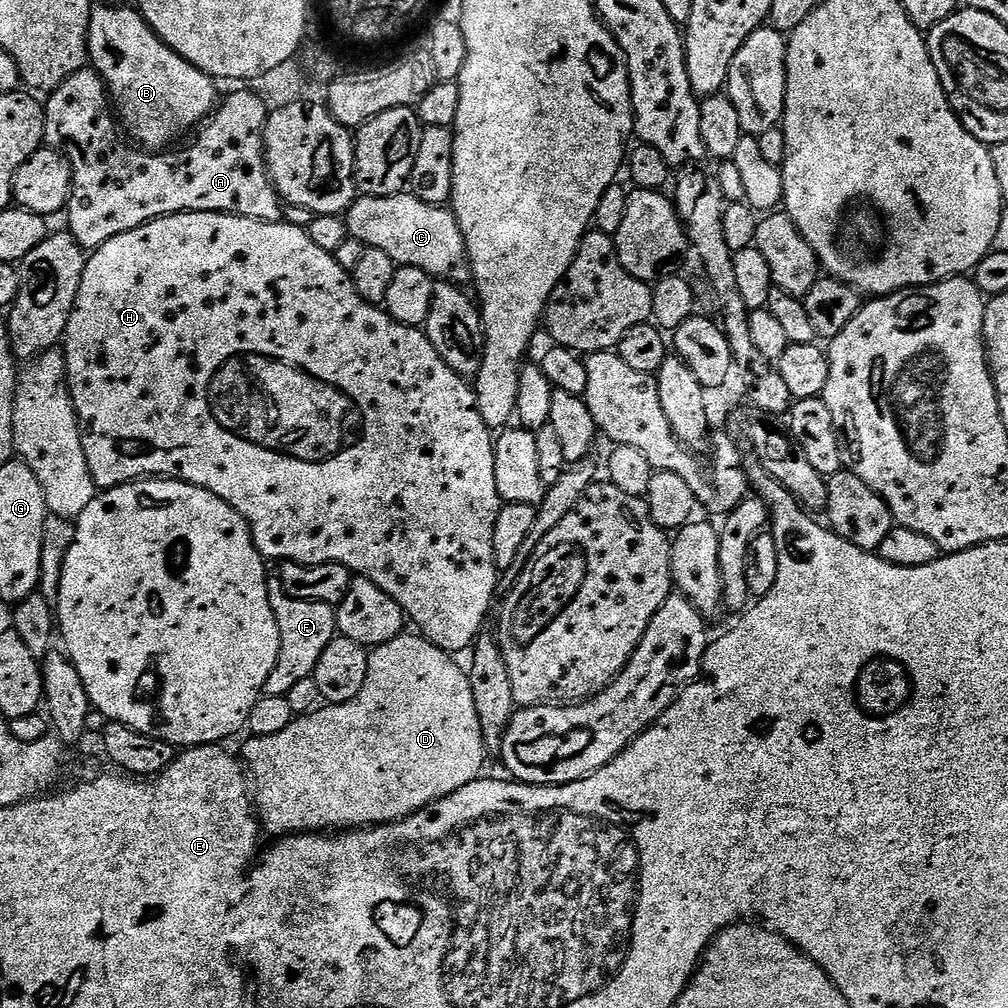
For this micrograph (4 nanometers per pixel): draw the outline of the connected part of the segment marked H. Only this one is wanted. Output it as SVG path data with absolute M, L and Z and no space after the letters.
M179 212L173 216L159 216L157 220L146 222L134 230L126 230L101 248L95 249L85 259L82 286L78 286L78 298L74 310L70 314L70 322L64 331L62 341L64 361L68 367L68 389L76 407L76 417L80 423L80 437L82 450L86 454L86 462L90 466L90 474L94 478L97 489L113 488L119 484L126 484L130 480L143 480L145 478L171 478L185 480L199 488L210 490L222 498L248 524L252 531L252 540L256 544L260 555L269 561L283 562L289 560L295 564L325 564L334 562L346 566L357 576L365 576L374 582L398 606L402 606L405 617L416 623L415 631L429 640L434 646L449 654L456 652L467 653L476 643L477 636L485 627L484 619L492 608L492 599L498 596L498 569L494 562L494 522L498 522L498 510L501 498L498 494L498 482L494 482L494 432L482 422L482 414L476 409L476 393L473 385L467 379L454 371L446 361L430 346L427 336L420 328L411 328L399 324L394 317L388 315L383 307L367 304L358 294L349 272L342 270L336 261L335 255L322 246L314 246L314 238L310 238L307 228L299 228L287 222L273 222L271 220L255 220L245 216L234 216L227 212Z

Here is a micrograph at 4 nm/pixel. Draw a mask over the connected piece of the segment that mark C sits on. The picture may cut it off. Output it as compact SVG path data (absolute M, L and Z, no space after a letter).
M407 191L396 196L361 195L348 208L346 223L351 239L390 254L397 266L417 268L440 282L469 283L468 251L451 207L427 204Z

